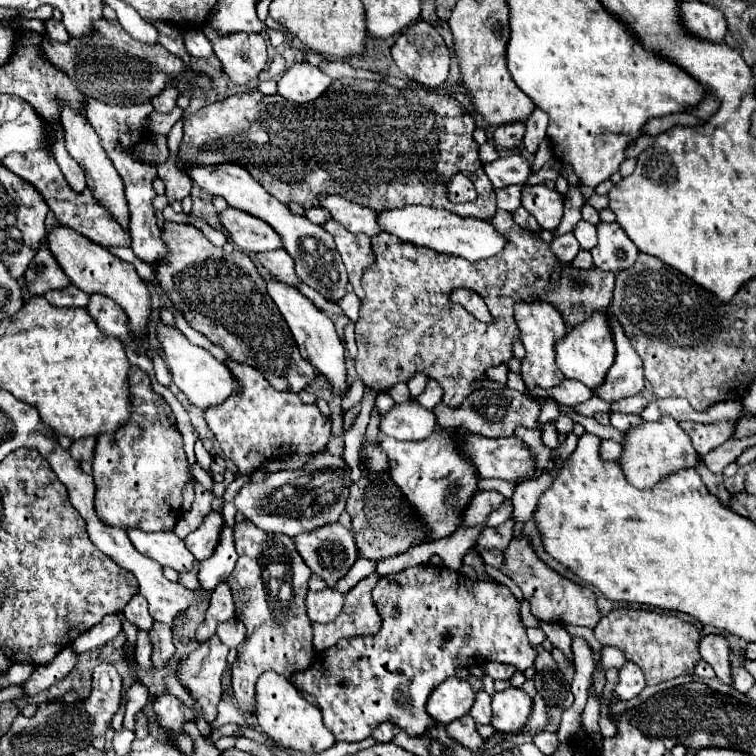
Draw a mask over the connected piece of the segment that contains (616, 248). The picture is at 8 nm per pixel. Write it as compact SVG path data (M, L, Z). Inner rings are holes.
M598 223L596 229L598 229L598 243L590 249L594 267L612 273L632 267L638 249L628 239L624 229L618 223Z

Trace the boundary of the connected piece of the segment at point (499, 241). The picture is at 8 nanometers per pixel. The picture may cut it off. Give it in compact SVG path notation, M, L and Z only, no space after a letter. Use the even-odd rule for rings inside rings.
M406 205L402 209L382 211L380 221L382 221L384 231L400 237L402 241L410 241L414 245L424 245L438 253L458 255L468 261L480 261L480 259L494 257L508 243L508 239L502 233L498 233L498 229L492 223L488 223L484 219L476 219L476 217L460 217L460 215L448 213L446 209L436 209L436 207Z

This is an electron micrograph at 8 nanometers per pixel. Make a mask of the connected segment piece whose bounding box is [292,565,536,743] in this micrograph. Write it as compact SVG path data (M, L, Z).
M416 565L382 577L374 587L372 597L382 617L382 629L378 635L340 641L336 649L318 653L312 661L312 667L304 671L304 675L296 675L296 679L292 679L298 689L316 699L324 725L338 741L362 741L370 737L376 725L382 721L398 725L408 735L424 735L436 725L436 721L426 711L428 695L436 689L436 685L454 675L458 667L470 667L478 663L482 665L490 659L510 663L518 671L526 671L536 659L536 651L528 643L526 629L520 621L518 601L506 585L498 585L494 581L472 583L462 573L450 571L446 567Z

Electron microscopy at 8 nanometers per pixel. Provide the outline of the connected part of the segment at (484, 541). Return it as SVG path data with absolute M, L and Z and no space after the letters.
M510 517L506 523L498 525L498 527L484 529L484 535L480 535L474 549L478 553L484 549L499 549L504 552L514 535L514 525L516 525L516 519Z

